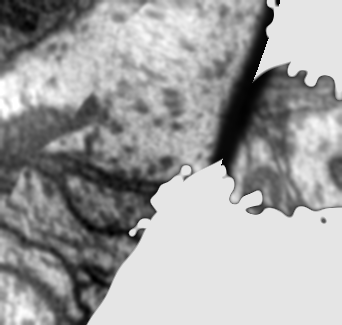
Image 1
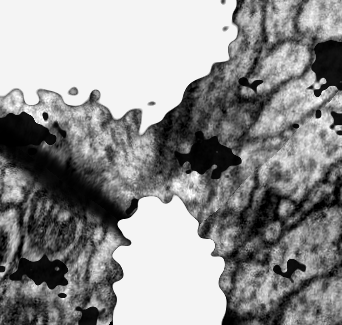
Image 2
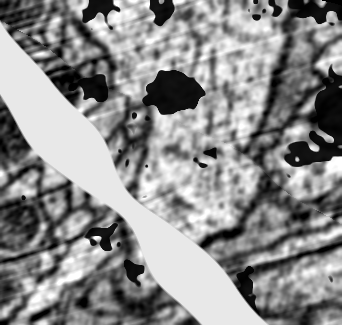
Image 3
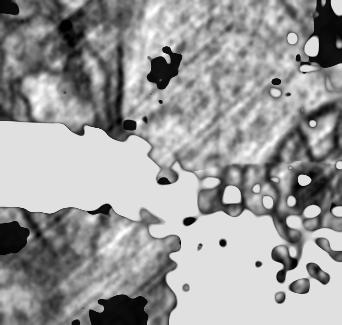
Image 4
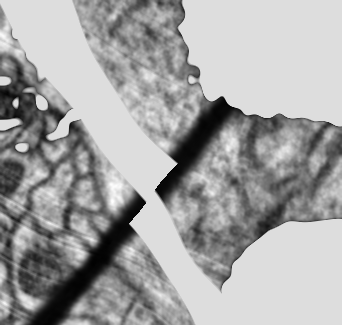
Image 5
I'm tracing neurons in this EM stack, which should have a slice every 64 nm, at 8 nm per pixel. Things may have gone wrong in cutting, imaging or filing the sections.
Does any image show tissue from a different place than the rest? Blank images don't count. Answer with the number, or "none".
1

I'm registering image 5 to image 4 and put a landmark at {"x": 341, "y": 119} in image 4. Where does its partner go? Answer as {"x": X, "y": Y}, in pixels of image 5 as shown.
{"x": 41, "y": 121}

